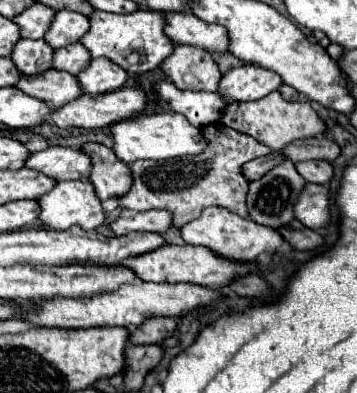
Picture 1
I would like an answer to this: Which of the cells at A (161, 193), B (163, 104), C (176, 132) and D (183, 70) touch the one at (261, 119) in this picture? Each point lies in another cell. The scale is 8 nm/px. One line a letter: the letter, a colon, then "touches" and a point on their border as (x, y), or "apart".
A: touches (246, 134)
B: touches (223, 113)
C: apart
D: apart

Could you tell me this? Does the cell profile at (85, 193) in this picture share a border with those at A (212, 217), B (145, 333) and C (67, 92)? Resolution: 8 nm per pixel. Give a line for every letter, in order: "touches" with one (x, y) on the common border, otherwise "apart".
A: apart
B: apart
C: apart

